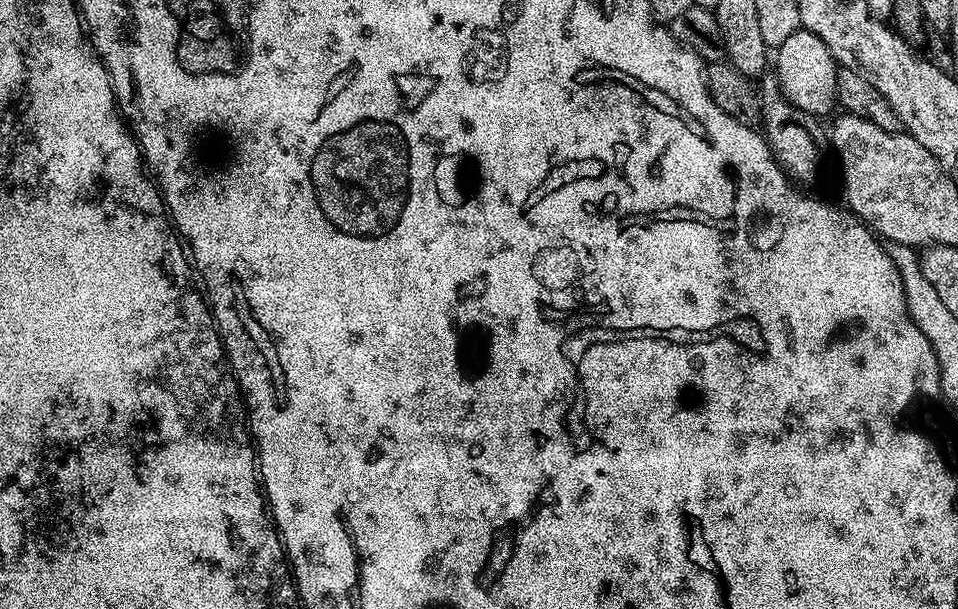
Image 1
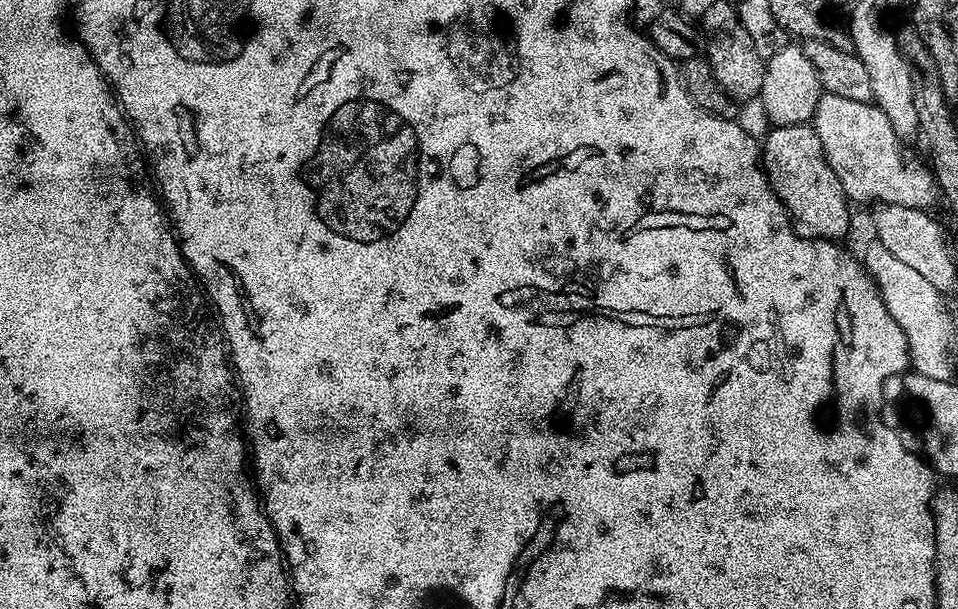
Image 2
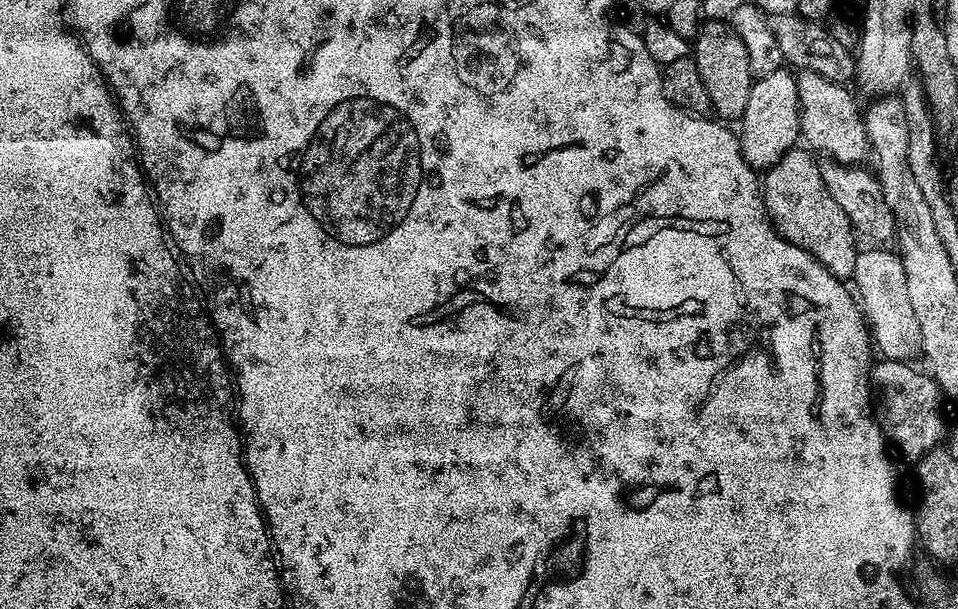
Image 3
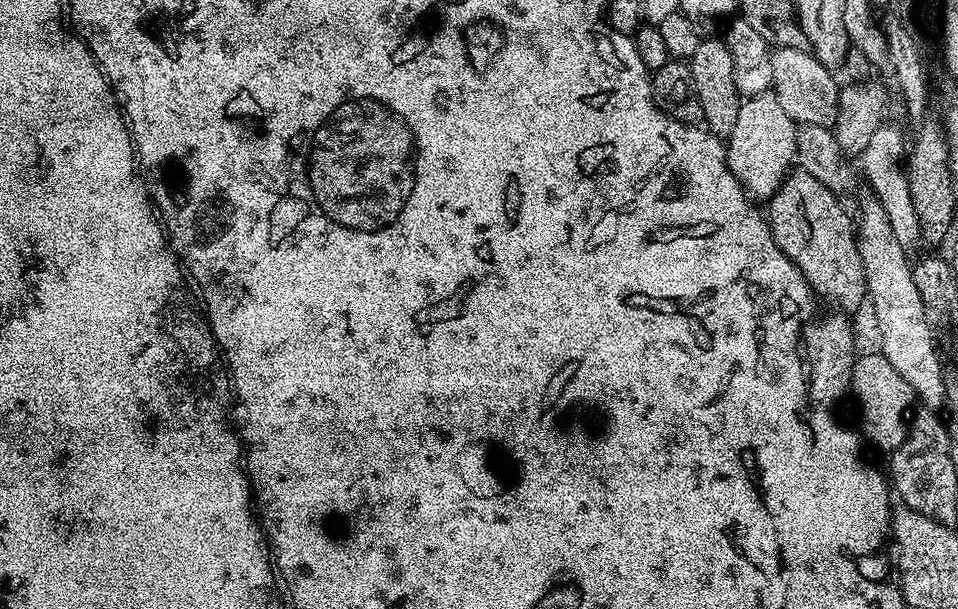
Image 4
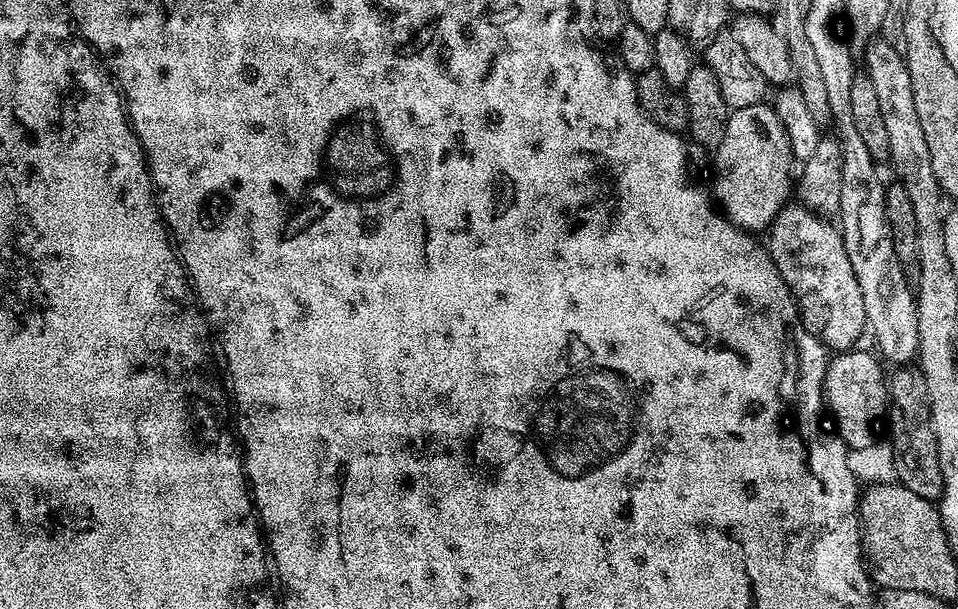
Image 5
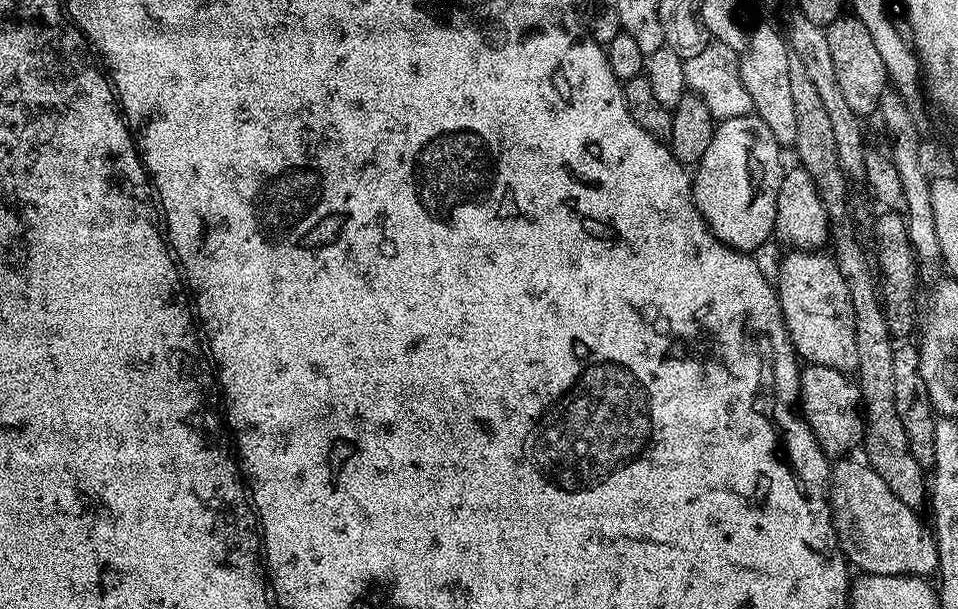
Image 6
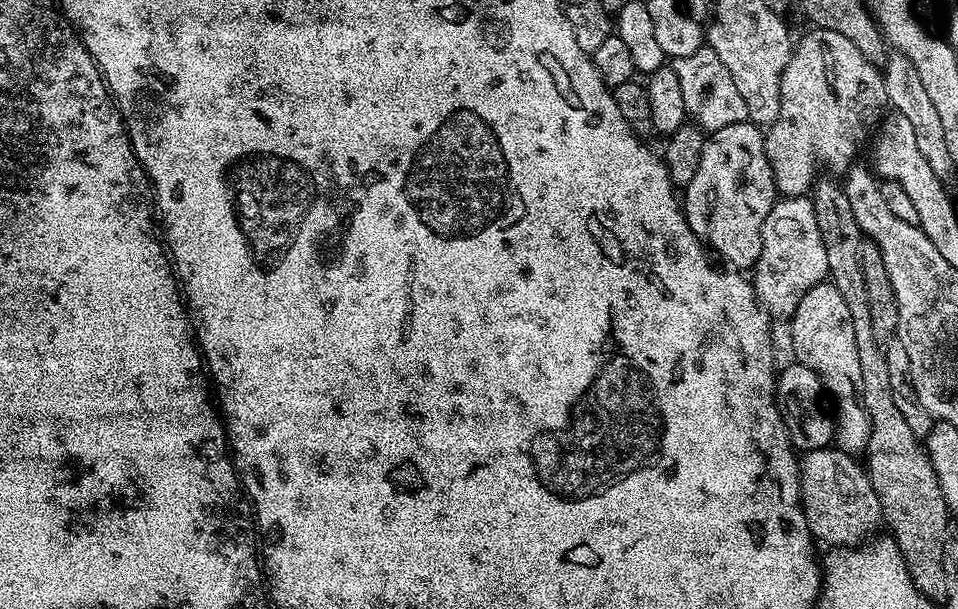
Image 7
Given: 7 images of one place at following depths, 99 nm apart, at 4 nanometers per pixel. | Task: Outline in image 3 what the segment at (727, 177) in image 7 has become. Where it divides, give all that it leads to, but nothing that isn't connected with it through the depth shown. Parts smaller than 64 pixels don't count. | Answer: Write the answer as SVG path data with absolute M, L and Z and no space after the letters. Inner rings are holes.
M787 67L753 79L750 99L739 125L740 152L750 167L767 170L792 148L797 147L800 134L800 103L796 76ZM788 72L789 73L788 73ZM744 124L744 125L743 125Z

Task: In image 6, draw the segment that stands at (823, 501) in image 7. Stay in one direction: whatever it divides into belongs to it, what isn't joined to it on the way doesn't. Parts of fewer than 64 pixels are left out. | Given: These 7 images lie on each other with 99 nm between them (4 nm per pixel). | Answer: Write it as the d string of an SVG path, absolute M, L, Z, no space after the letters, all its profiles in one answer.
M840 458L830 468L830 503L832 524L836 527L836 537L840 539L840 549L853 569L869 576L918 576L928 578L939 569L940 559L936 549L936 537L929 525L920 521L921 513L911 508L867 463L860 464L856 458Z

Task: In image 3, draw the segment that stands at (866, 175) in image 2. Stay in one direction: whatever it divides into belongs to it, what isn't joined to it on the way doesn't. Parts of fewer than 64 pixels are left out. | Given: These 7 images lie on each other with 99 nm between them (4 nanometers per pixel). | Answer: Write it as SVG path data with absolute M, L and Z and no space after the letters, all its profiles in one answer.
M801 71L796 76L796 86L798 102L800 103L800 134L803 143L817 153L825 152L823 154L825 157L835 160L838 164L847 164L849 166L863 165L865 163L863 160L867 161L870 156L868 131L864 125L862 108L856 105L855 98L847 92L849 89L845 85L835 84L818 74L806 71Z

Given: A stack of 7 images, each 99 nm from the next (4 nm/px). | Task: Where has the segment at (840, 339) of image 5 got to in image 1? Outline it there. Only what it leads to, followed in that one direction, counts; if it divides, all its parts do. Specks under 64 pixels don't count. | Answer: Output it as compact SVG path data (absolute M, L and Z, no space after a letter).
M765 74L759 77L758 91L760 93L760 120L762 135L772 148L776 161L793 182L812 180L820 168L820 151L829 147L830 140L826 128L819 124L817 117L811 112L802 110L787 99L781 88L779 78L775 74Z

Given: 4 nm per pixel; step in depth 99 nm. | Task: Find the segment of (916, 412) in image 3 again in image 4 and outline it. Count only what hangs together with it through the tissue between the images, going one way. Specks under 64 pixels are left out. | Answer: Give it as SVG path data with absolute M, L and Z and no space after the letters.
M872 350L865 356L864 353L857 355L852 366L850 392L851 395L856 395L856 404L860 407L859 431L863 439L867 443L869 440L878 451L884 452L883 454L891 454L898 450L898 446L902 446L902 442L908 437L909 421L906 417L914 404L910 382L906 382L898 374L898 370L890 366L890 362L886 362L886 358L879 350Z

